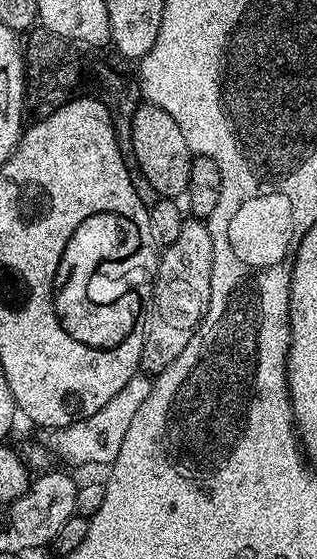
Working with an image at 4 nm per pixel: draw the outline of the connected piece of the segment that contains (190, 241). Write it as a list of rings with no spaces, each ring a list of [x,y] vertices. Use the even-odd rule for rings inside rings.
[[[201,219],[185,221],[179,237],[161,253],[152,295],[144,310],[144,348],[141,369],[157,374],[171,365],[187,346],[198,328],[211,294],[211,268],[214,261],[214,237]]]

